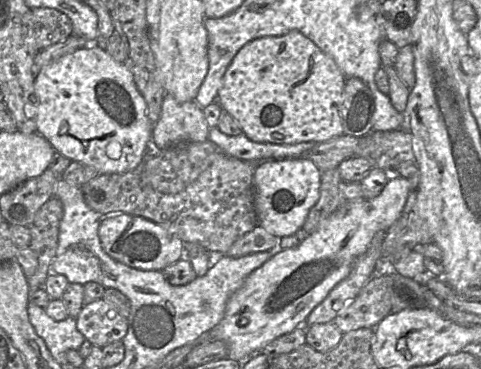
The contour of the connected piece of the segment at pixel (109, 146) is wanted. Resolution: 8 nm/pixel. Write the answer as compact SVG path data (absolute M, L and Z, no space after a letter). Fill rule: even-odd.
M87 45L44 66L34 78L37 100L37 133L71 161L93 167L99 174L125 173L137 167L151 143L153 125L147 116L147 104L138 91L125 63L114 60L95 45Z

